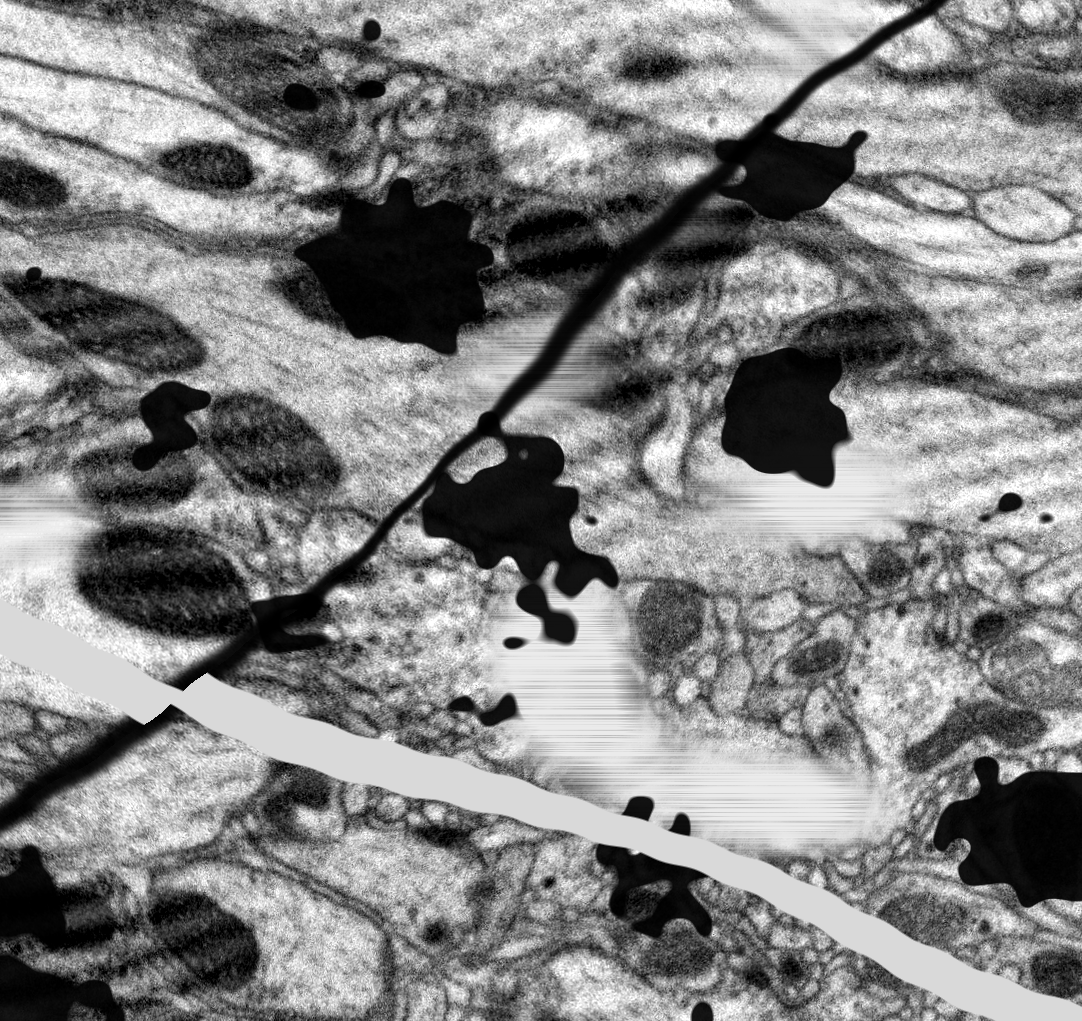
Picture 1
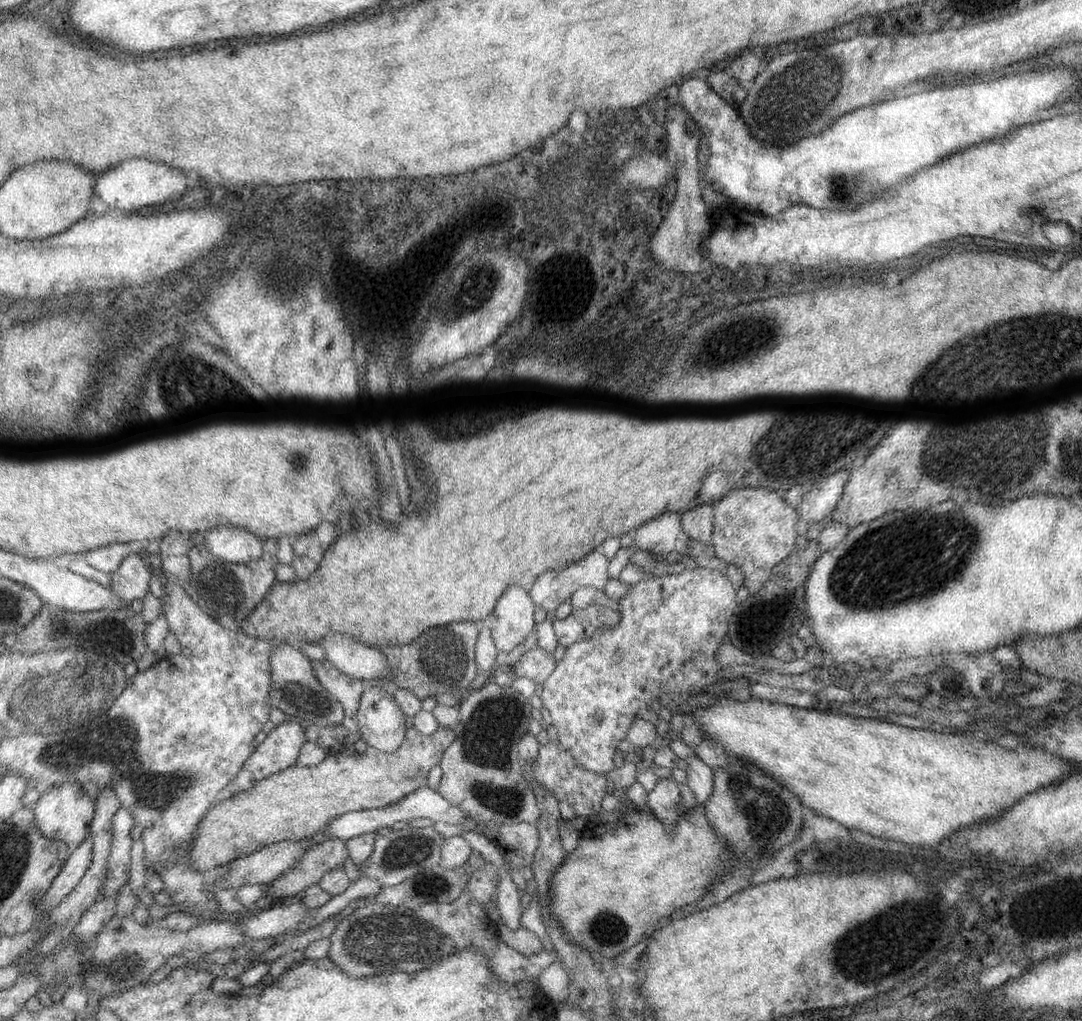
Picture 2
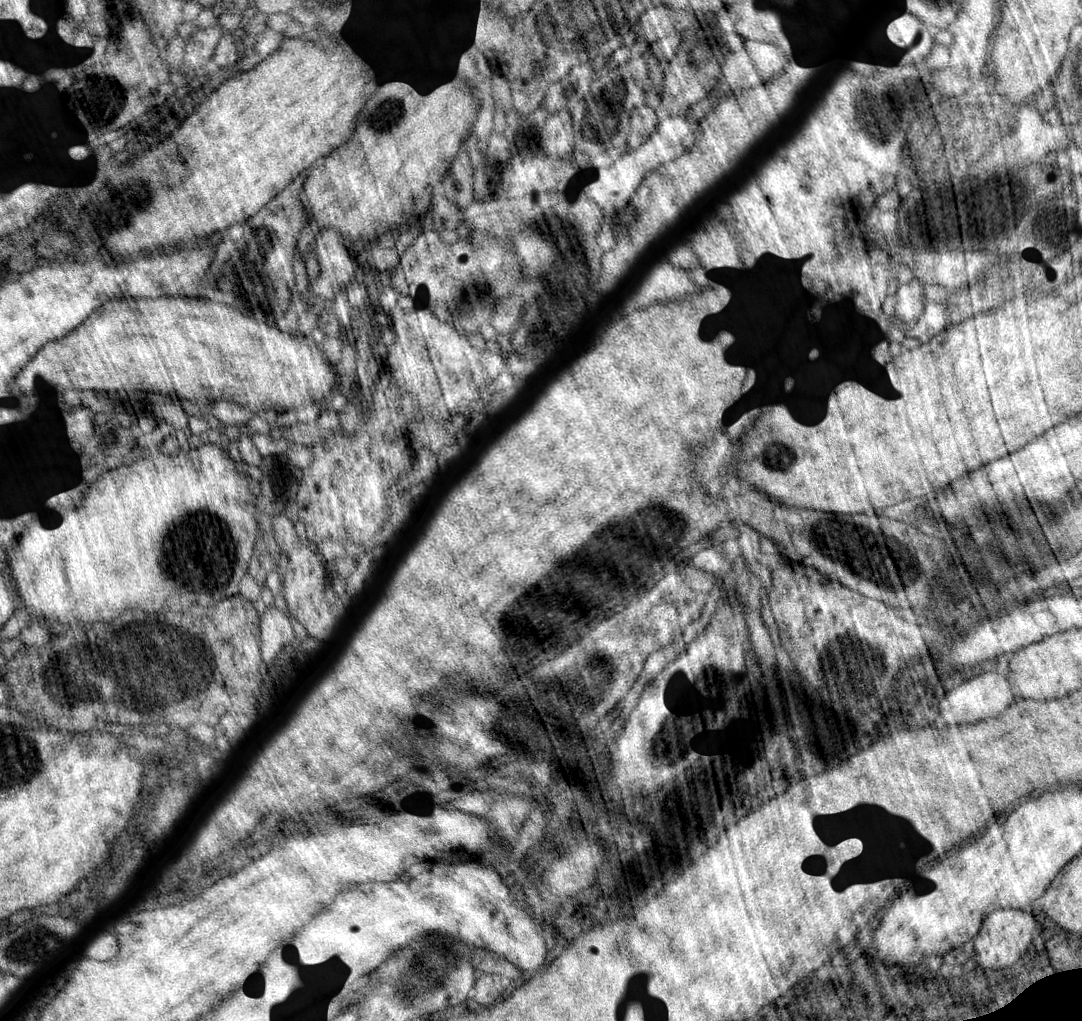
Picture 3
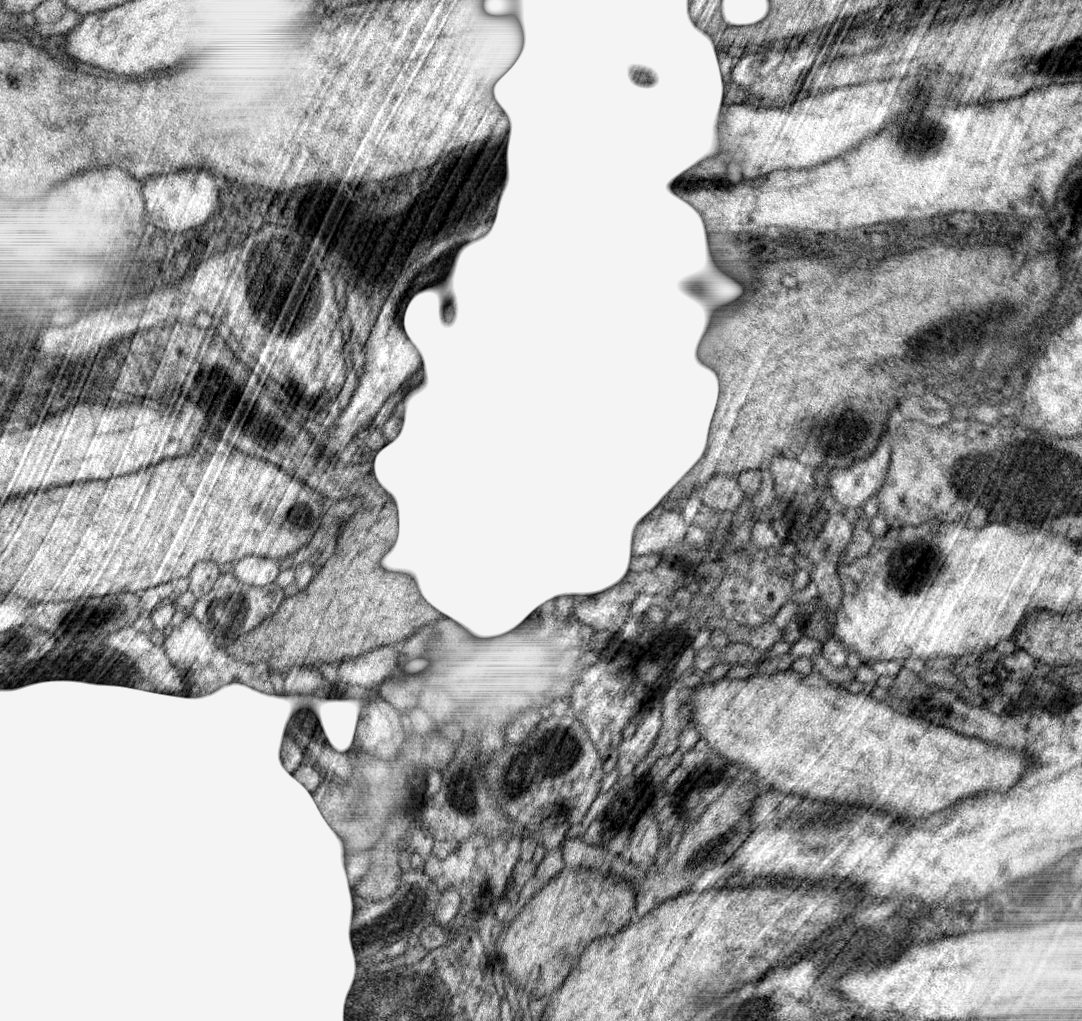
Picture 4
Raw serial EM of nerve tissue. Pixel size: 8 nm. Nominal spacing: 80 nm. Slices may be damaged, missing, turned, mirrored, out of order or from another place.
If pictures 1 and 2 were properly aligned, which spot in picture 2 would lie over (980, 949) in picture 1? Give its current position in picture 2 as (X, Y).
(41, 1001)

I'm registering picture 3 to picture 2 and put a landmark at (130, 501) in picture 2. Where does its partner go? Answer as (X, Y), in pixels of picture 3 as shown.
(912, 392)

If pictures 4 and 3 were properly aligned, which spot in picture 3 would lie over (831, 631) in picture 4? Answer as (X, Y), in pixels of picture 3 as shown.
(259, 466)

